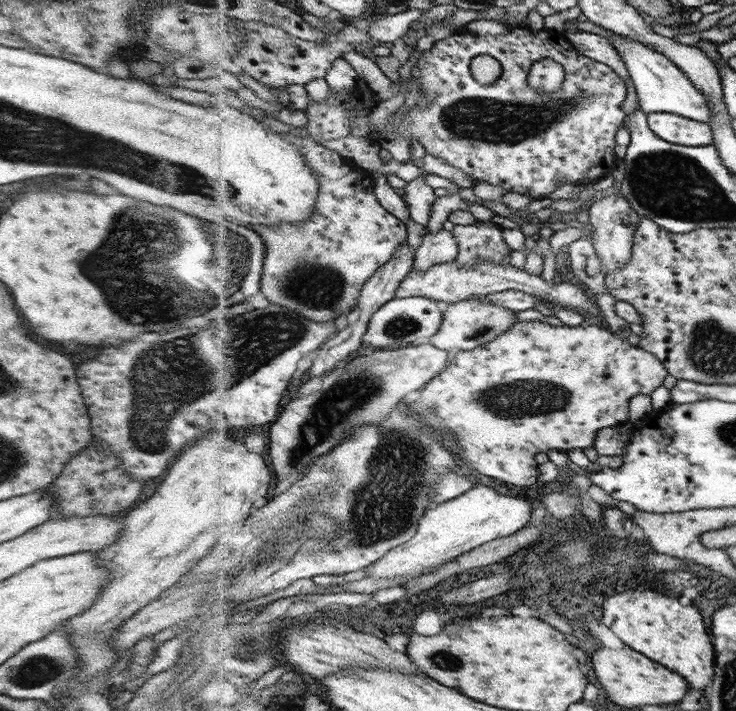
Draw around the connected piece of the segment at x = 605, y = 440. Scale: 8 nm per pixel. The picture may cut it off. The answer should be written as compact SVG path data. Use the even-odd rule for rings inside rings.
M626 421L621 425L621 429L617 429L617 427L606 427L600 429L595 436L595 442L593 448L598 452L598 455L602 456L622 456L626 451L626 448L630 446L631 434L634 432L634 423Z

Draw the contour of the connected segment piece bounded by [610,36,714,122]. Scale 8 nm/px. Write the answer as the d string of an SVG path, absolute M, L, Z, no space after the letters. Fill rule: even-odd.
M612 36L610 45L624 61L629 76L639 98L639 108L648 116L654 113L682 115L683 118L695 119L698 122L709 122L714 116L710 101L699 88L696 88L686 76L664 53L651 50L646 45Z

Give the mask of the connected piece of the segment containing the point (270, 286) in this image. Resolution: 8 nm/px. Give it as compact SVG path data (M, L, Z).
M288 134L287 139L298 147L315 170L321 186L320 196L316 203L316 212L310 220L302 224L279 224L276 228L255 226L255 230L259 231L268 244L268 255L260 287L273 304L285 306L318 322L328 322L357 309L365 286L396 256L403 242L410 238L410 232L406 223L382 206L376 194L376 178L373 178L369 169L356 166L352 159L337 150L326 148L312 138Z

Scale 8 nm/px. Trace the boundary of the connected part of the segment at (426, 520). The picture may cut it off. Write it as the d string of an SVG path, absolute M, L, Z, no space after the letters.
M488 486L473 487L463 496L430 508L419 520L418 535L406 544L391 550L382 560L369 566L367 568L369 576L378 580L380 578L398 580L408 576L420 576L420 572L430 570L434 566L442 566L449 560L454 561L464 552L480 544L518 532L528 526L531 518L532 507L526 499L502 496Z

